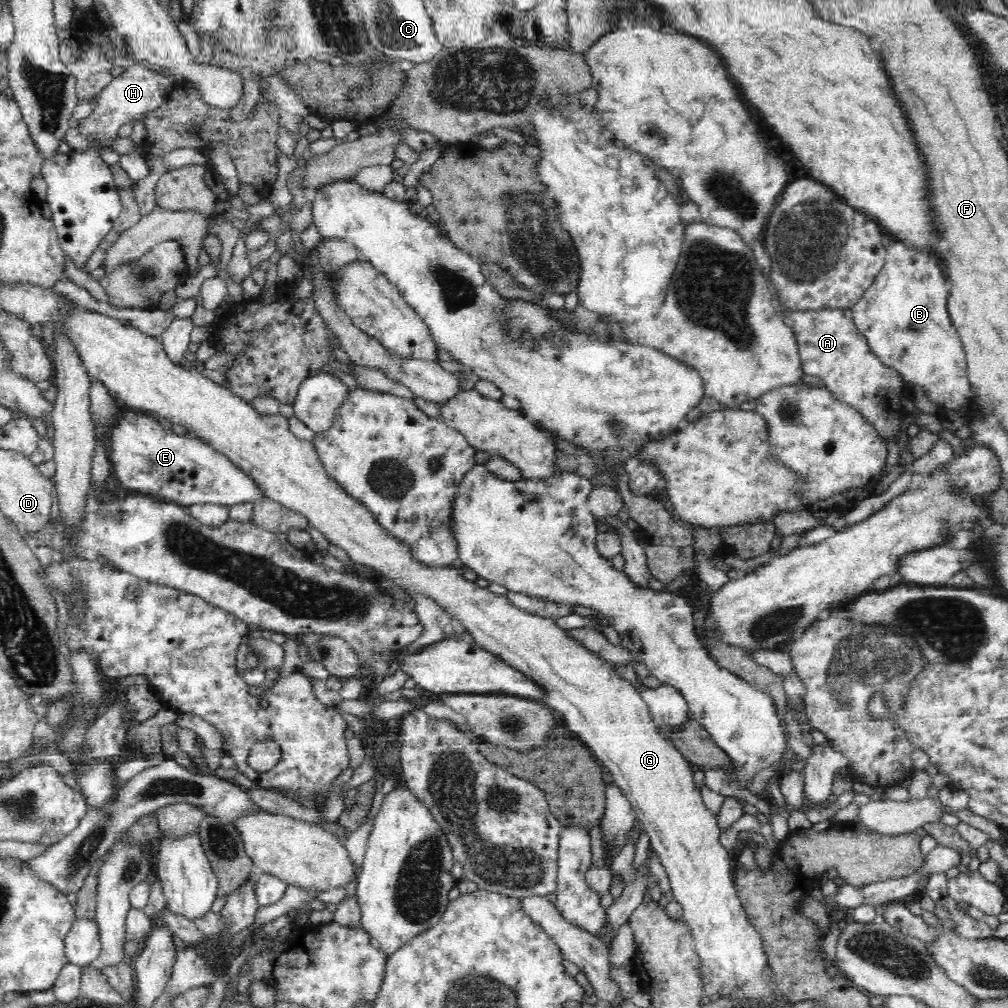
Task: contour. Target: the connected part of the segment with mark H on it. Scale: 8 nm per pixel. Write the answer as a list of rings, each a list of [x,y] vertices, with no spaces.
[[[142,63],[125,66],[123,71],[113,77],[97,95],[97,102],[91,114],[80,120],[78,129],[79,135],[84,139],[100,139],[100,141],[111,141],[118,136],[120,126],[126,122],[133,121],[136,115],[146,114],[147,110],[154,110],[159,107],[167,94],[177,85],[172,75],[163,75],[150,68],[146,68]]]

